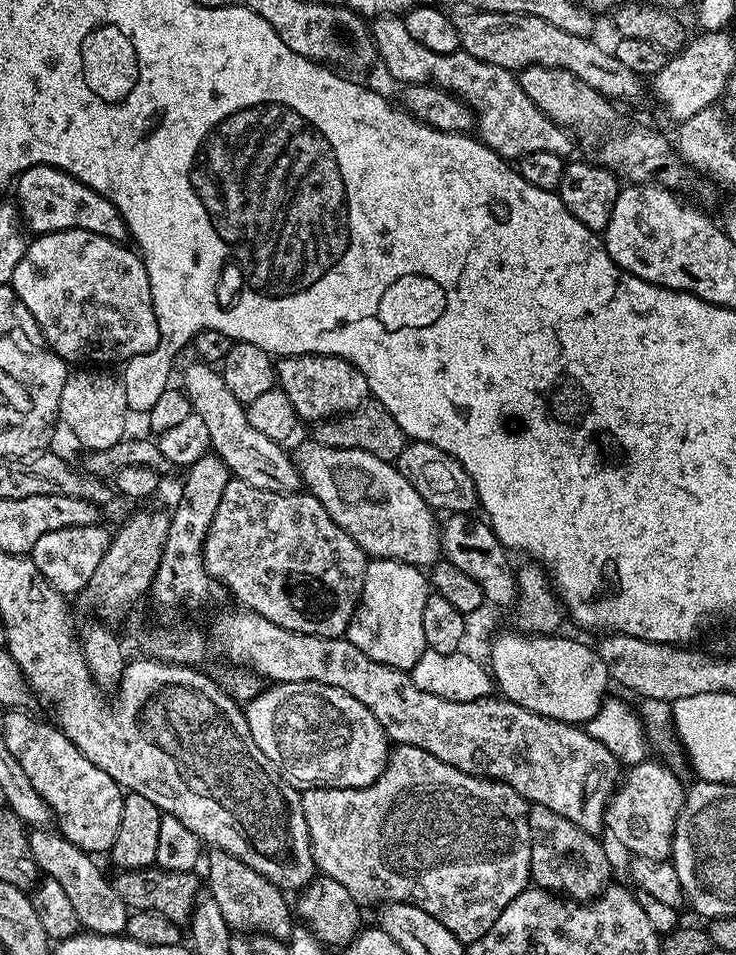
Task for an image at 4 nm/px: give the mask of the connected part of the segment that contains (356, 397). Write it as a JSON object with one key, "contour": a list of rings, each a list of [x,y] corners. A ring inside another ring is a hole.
{"contour":[[[285,356],[277,359],[274,365],[278,387],[290,398],[301,421],[331,420],[365,407],[369,399],[368,383],[362,370],[340,356]]]}

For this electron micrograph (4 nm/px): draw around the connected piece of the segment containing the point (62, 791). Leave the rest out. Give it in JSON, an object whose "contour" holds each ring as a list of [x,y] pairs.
{"contour":[[[8,710],[3,715],[6,718],[6,726],[2,729],[6,734],[6,746],[29,775],[34,790],[38,790],[50,806],[55,823],[60,823],[59,833],[89,854],[111,853],[122,826],[125,793],[120,785],[106,774],[106,770],[98,770],[98,766],[94,766],[94,762],[90,762],[55,723],[47,724],[31,716],[28,710]]]}

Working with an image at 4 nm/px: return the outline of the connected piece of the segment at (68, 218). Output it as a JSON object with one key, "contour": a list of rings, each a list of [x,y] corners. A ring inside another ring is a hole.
{"contour":[[[39,164],[38,166],[34,166],[33,168],[28,168],[24,172],[20,173],[18,179],[14,184],[14,192],[16,188],[16,197],[14,197],[15,203],[18,205],[18,216],[21,221],[24,220],[28,223],[27,231],[32,234],[43,234],[46,232],[64,232],[67,228],[81,228],[82,230],[86,230],[87,232],[93,232],[94,234],[98,234],[99,236],[105,236],[106,238],[110,238],[111,240],[115,240],[117,242],[124,242],[129,239],[128,235],[128,225],[125,224],[124,219],[122,218],[122,214],[118,214],[118,210],[112,205],[112,201],[108,200],[102,194],[98,194],[94,191],[90,186],[86,186],[82,182],[78,182],[76,177],[71,176],[68,172],[63,172],[61,168],[51,168],[50,166],[46,166],[45,164]]]}

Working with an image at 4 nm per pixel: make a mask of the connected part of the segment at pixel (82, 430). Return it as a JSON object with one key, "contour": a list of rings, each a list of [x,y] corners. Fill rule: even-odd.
{"contour":[[[76,370],[73,371],[62,388],[62,397],[59,403],[61,423],[72,432],[79,444],[87,451],[96,451],[116,445],[126,435],[126,422],[130,418],[130,411],[126,402],[124,384],[119,375],[108,373],[108,370]]]}

